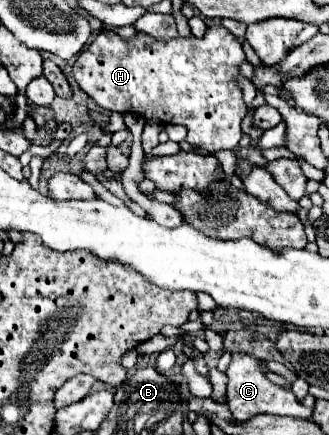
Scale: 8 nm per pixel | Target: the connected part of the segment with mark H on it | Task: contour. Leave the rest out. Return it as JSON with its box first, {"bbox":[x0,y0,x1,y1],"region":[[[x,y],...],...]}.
{"bbox":[72,26,248,152],"region":[[[212,26],[206,36],[200,38],[176,38],[176,40],[156,40],[148,34],[136,32],[134,38],[120,38],[114,32],[102,30],[86,50],[80,52],[74,62],[72,76],[76,84],[104,110],[110,112],[136,112],[144,120],[158,124],[182,124],[188,128],[188,144],[204,148],[208,152],[232,150],[242,138],[240,124],[248,114],[242,100],[242,92],[236,84],[240,62],[246,60],[242,44],[224,26]]]}

